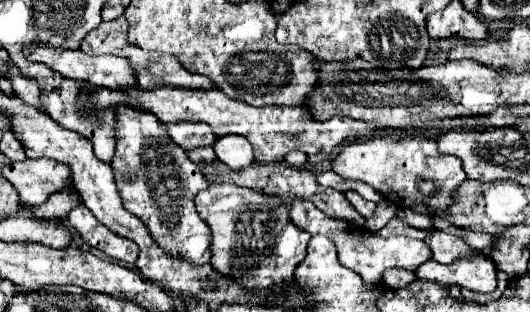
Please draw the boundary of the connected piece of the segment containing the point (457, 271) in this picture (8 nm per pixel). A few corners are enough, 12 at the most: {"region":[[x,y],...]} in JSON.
{"region":[[483,255],[441,265],[429,259],[415,271],[443,287],[475,293],[497,287],[495,263]]}

